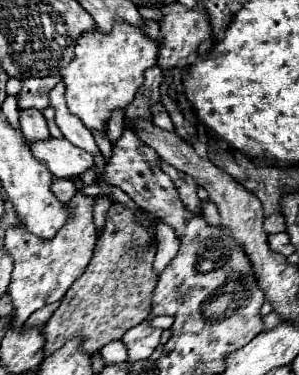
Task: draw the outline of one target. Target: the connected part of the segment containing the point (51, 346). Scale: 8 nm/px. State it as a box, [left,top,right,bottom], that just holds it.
[43,203,157,357]

